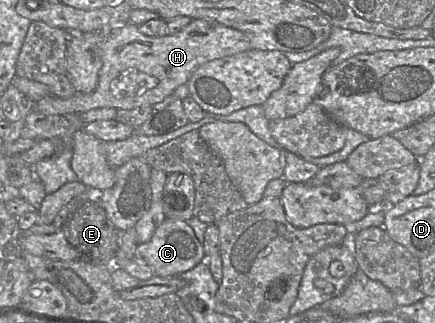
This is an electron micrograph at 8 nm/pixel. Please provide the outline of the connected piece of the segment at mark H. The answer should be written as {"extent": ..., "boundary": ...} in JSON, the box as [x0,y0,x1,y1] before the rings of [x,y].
{"extent":[34,19,251,116],"boundary":[[[193,19],[179,32],[163,37],[144,35],[131,22],[102,34],[102,68],[97,88],[92,93],[76,93],[67,99],[46,96],[35,103],[34,110],[66,116],[95,108],[129,110],[153,106],[172,95],[177,87],[186,84],[193,72],[203,64],[251,49],[250,40],[244,32],[205,19]]]}

